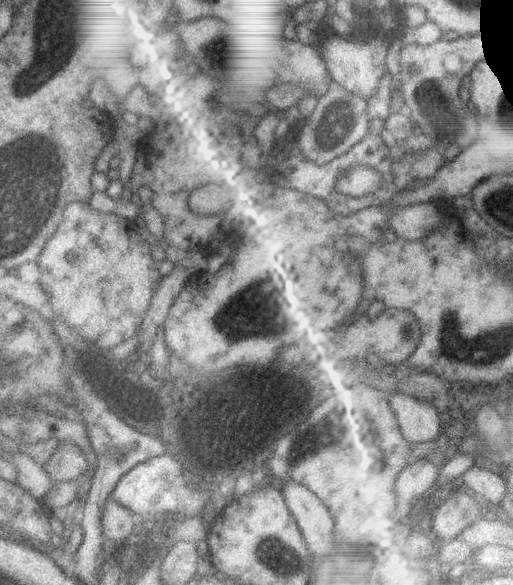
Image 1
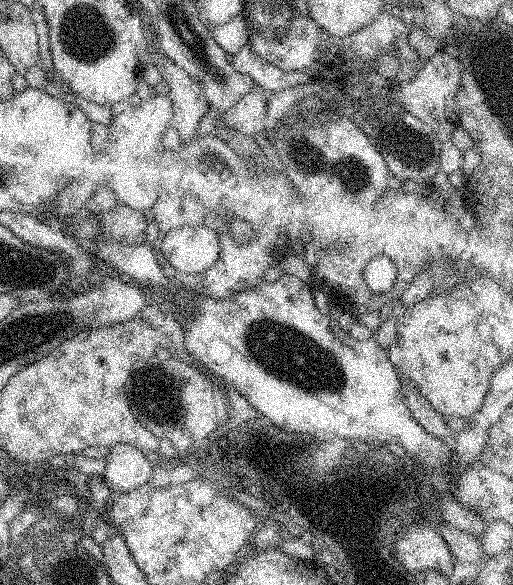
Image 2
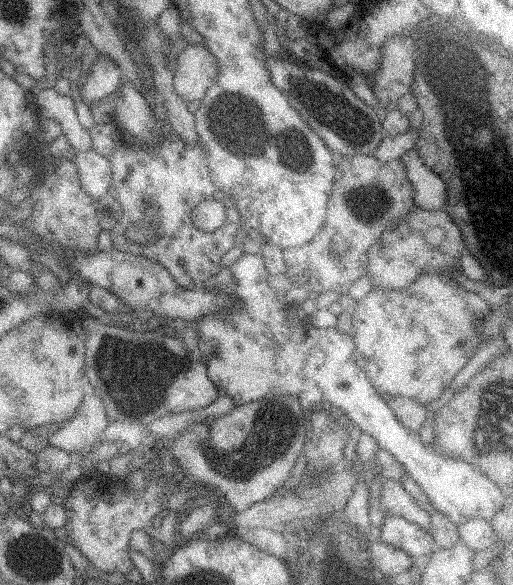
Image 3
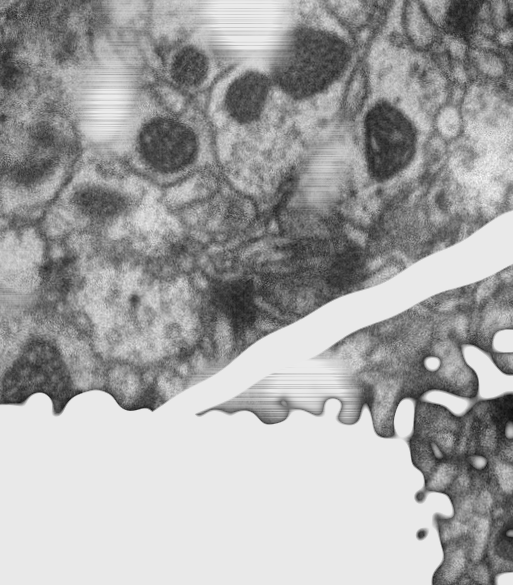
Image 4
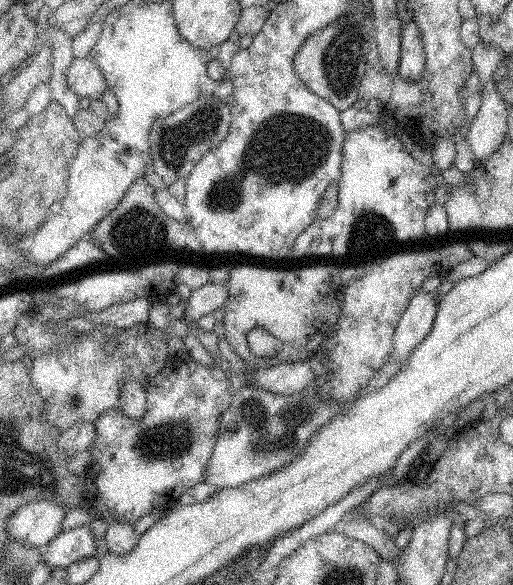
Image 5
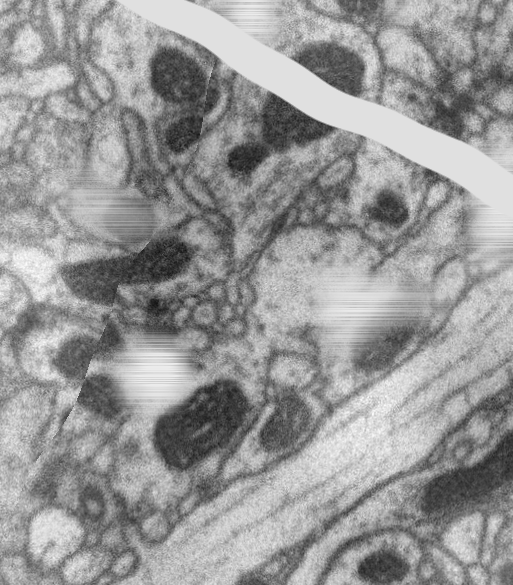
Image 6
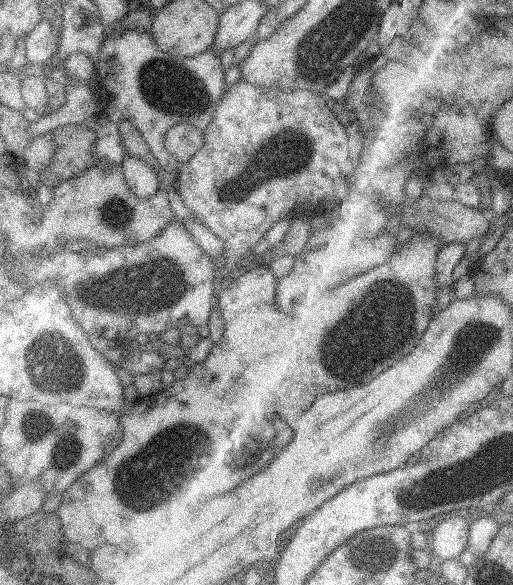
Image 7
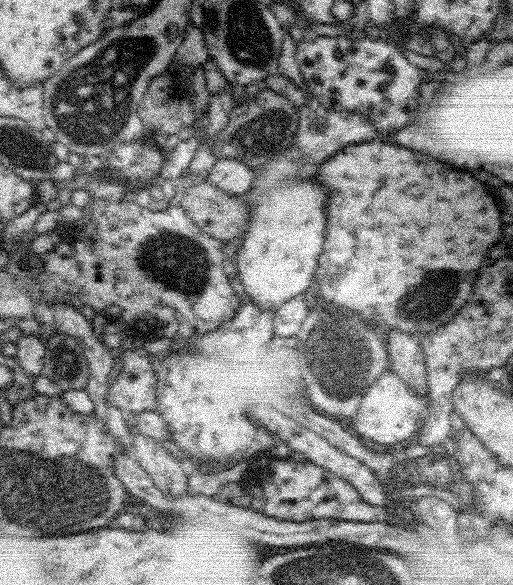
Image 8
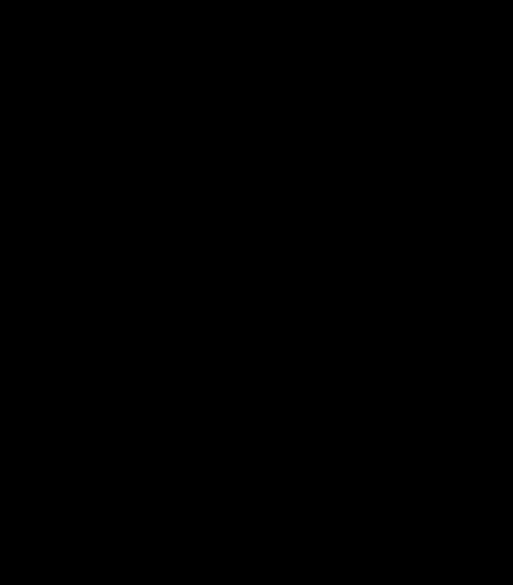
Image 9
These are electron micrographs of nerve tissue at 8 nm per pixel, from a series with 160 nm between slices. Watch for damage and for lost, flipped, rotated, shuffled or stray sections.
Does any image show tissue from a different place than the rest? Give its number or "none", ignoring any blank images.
8

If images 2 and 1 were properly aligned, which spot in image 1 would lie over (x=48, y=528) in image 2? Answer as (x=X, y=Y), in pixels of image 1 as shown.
(x=494, y=466)

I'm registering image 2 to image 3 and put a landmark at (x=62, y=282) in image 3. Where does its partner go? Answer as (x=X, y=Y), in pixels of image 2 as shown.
(x=101, y=302)

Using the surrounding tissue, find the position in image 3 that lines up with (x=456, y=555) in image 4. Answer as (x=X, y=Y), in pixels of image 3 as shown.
(x=98, y=579)

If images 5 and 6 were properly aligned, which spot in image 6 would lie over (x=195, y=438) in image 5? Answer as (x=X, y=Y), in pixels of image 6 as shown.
(x=228, y=424)

